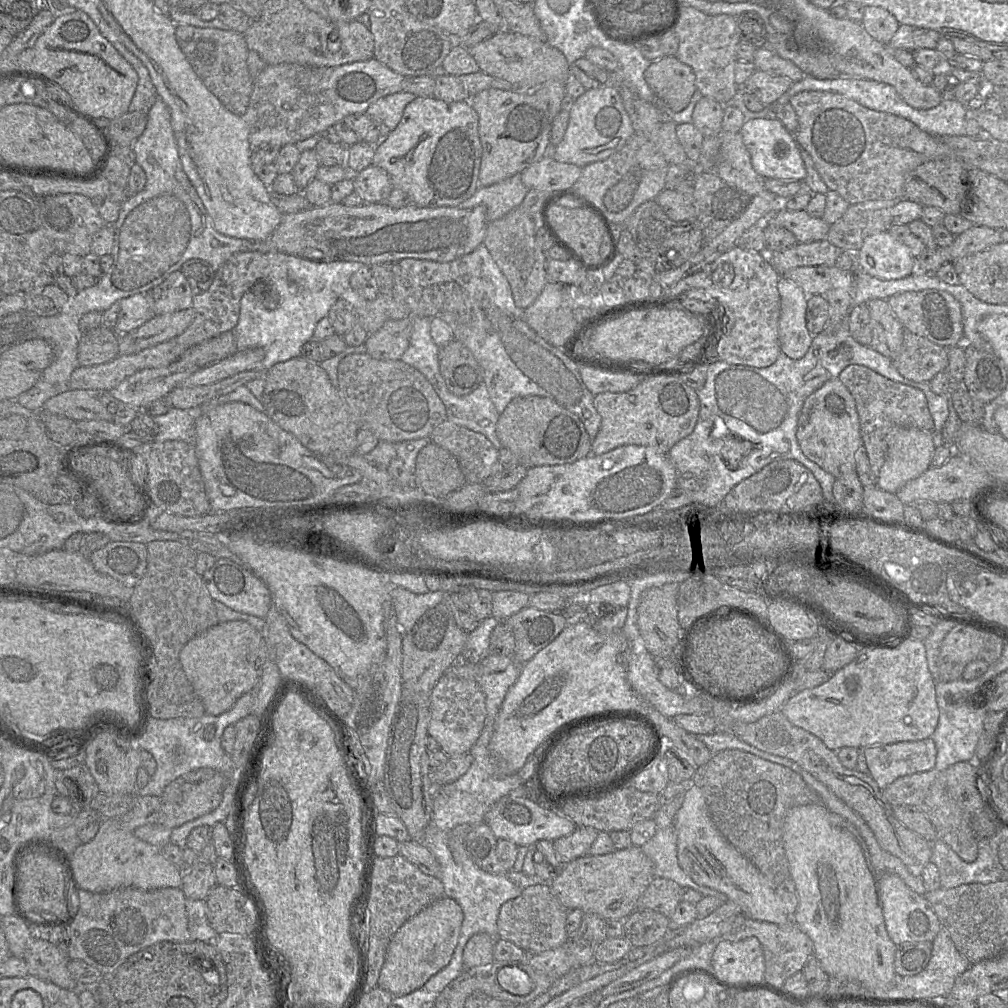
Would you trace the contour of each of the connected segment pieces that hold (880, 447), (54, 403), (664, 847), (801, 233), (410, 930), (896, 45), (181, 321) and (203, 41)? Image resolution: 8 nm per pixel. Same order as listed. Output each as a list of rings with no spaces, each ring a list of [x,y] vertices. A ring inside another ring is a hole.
[[[849,365],[840,373],[838,379],[849,390],[849,392],[851,393],[851,395],[853,396],[853,398],[855,400],[856,409],[858,412],[859,422],[860,422],[860,433],[861,433],[861,438],[862,438],[862,446],[864,447],[864,449],[867,453],[870,468],[871,468],[872,472],[877,476],[877,481],[878,481],[879,471],[882,468],[882,466],[885,462],[885,459],[886,459],[887,450],[888,450],[888,434],[891,431],[899,431],[899,430],[908,429],[908,428],[917,428],[917,429],[927,431],[927,432],[932,432],[932,433],[934,432],[934,430],[935,430],[934,421],[933,421],[933,418],[932,418],[929,408],[928,408],[926,396],[921,390],[911,387],[911,386],[908,386],[908,385],[905,385],[905,384],[901,384],[901,383],[889,380],[889,379],[883,377],[882,375],[872,371],[871,369],[861,366],[861,365]]]
[[[68,390],[48,399],[43,407],[50,413],[74,421],[105,420],[129,428],[132,420],[142,410],[126,404],[107,390]]]
[[[674,826],[657,828],[655,835],[641,846],[643,852],[652,861],[655,877],[670,879],[680,887],[689,887],[703,897],[713,896],[721,902],[728,901],[723,893],[695,883],[680,867],[677,858],[677,834]]]
[[[779,208],[767,220],[790,231],[798,243],[825,240],[831,226],[822,218],[810,216],[805,210],[791,211],[785,208]]]
[[[443,896],[408,919],[391,938],[377,986],[393,996],[402,996],[424,985],[431,976],[450,962],[460,936],[463,919],[460,905],[447,896]]]
[[[900,24],[887,46],[892,51],[936,48],[941,37],[942,35],[933,29]]]
[[[194,307],[156,315],[138,328],[119,335],[120,355],[138,353],[182,334],[193,322]]]
[[[177,25],[176,39],[181,50],[208,90],[232,113],[243,116],[254,88],[247,58],[249,48],[243,33],[231,29],[201,28]]]

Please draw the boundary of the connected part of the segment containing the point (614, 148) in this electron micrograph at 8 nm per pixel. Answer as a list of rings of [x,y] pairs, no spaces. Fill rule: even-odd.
[[[603,86],[586,90],[574,101],[569,112],[569,123],[562,141],[551,148],[557,161],[575,164],[579,167],[603,161],[620,150],[635,133],[617,88]]]

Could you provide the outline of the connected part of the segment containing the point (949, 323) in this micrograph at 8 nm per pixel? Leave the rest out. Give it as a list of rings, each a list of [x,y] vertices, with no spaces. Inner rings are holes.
[[[928,289],[898,293],[887,301],[898,321],[912,333],[945,348],[962,345],[964,332],[961,306],[951,294]]]

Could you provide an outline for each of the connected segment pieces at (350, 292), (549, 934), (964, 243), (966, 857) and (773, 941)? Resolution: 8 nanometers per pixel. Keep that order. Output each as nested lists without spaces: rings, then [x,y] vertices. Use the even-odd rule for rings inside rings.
[[[277,251],[264,252],[267,255],[268,266],[263,272],[263,282],[269,288],[272,287],[272,279],[289,280],[289,293],[285,298],[279,299],[279,306],[273,310],[267,309],[259,298],[250,290],[245,292],[240,302],[239,320],[231,330],[236,337],[238,351],[250,348],[262,348],[265,357],[260,365],[253,371],[266,372],[277,363],[285,362],[298,357],[302,346],[313,338],[317,323],[327,317],[331,307],[339,300],[348,302],[348,307],[355,313],[357,309],[364,309],[368,300],[361,296],[350,284],[351,275],[363,264],[353,261],[317,262],[301,258],[295,255]]]
[[[537,883],[529,885],[519,896],[506,901],[501,906],[497,920],[499,937],[514,943],[533,955],[543,953],[565,945],[570,939],[565,928],[567,914],[568,910],[554,896],[549,884]]]
[[[974,224],[968,230],[955,236],[952,245],[941,249],[944,249],[947,261],[953,262],[958,258],[981,252],[1003,242],[1000,231]]]
[[[935,768],[922,773],[898,778],[883,791],[892,807],[909,805],[918,808],[930,820],[937,833],[937,839],[948,844],[965,862],[973,862],[978,856],[979,843],[971,830],[971,814],[964,811],[950,796],[943,771]]]
[[[738,915],[735,927],[723,935],[721,939],[740,941],[749,937],[755,937],[760,942],[765,963],[764,980],[772,985],[782,987],[786,979],[800,972],[808,957],[814,954],[812,940],[792,921],[787,924],[774,924],[754,919],[745,919]]]

